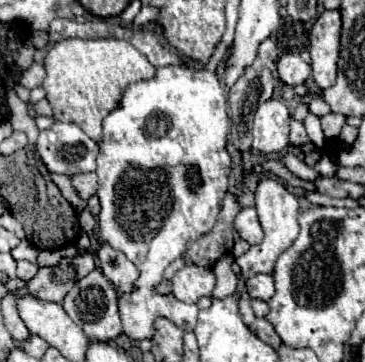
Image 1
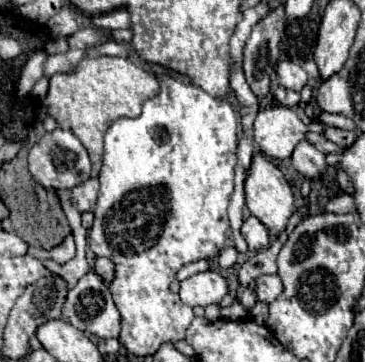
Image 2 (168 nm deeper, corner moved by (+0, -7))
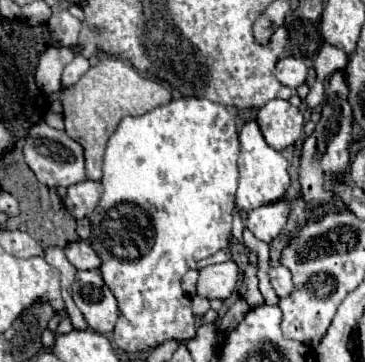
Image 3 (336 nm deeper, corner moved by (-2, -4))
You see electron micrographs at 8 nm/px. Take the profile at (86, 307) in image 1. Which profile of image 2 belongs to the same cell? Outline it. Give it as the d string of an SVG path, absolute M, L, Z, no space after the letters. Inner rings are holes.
M94 271L86 273L74 289L68 291L68 299L64 303L64 309L62 309L62 321L68 321L72 323L76 329L80 331L90 331L92 335L96 337L118 337L120 333L120 323L122 323L122 317L112 301L112 295L110 295L110 289L104 285L102 277L96 275Z

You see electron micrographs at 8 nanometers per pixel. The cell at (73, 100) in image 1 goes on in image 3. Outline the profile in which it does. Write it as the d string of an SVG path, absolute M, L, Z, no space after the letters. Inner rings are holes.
M102 56L102 60L96 66L90 66L90 70L76 84L64 86L60 90L60 102L64 108L66 134L84 146L88 178L102 178L106 142L124 116L142 116L144 112L166 104L170 98L172 94L166 86L150 76L138 74L128 60L122 60L118 56Z

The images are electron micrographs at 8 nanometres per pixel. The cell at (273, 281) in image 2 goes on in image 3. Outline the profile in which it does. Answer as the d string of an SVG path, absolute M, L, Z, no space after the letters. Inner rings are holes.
M284 266L270 268L270 284L278 296L288 296L292 292L292 276Z

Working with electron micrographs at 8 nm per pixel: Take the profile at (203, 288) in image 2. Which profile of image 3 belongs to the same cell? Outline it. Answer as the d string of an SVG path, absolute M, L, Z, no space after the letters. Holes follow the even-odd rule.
M228 260L200 270L200 276L196 282L196 294L208 300L214 300L214 298L226 300L234 292L236 284L238 284L238 266L236 262Z

